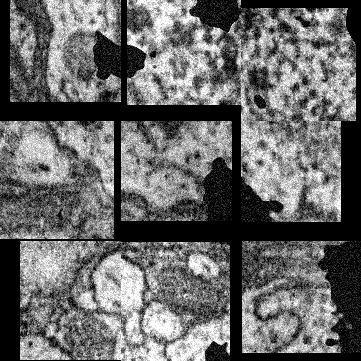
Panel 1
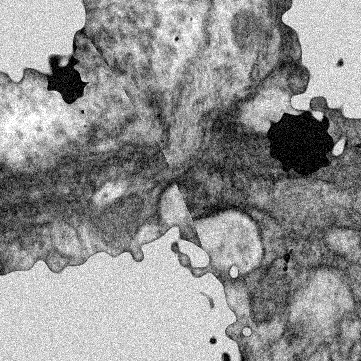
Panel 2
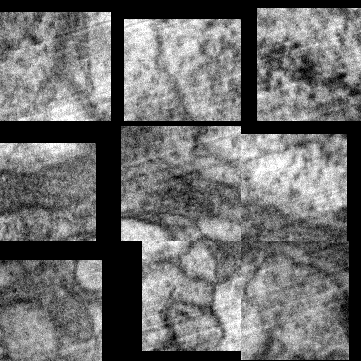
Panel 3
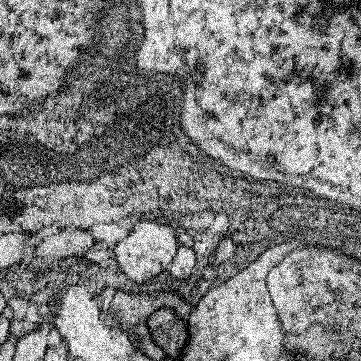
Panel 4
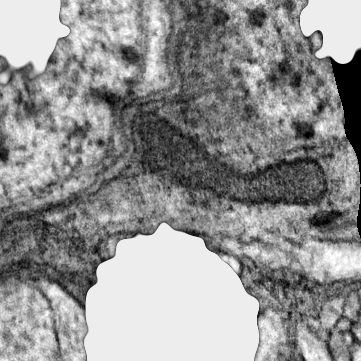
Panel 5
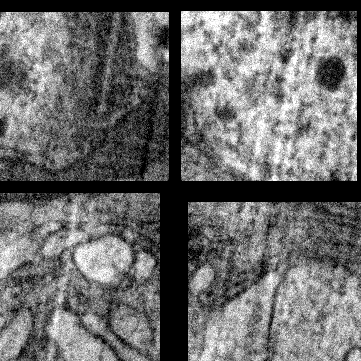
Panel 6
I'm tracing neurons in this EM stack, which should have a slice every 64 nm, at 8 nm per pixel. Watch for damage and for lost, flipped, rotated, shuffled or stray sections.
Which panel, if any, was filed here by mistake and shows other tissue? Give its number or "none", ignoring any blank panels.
none

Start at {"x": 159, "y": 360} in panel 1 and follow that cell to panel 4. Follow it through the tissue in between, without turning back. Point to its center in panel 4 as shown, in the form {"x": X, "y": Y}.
{"x": 126, "y": 312}

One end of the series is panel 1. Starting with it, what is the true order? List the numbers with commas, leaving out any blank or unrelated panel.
1, 2, 3, 4, 5, 6

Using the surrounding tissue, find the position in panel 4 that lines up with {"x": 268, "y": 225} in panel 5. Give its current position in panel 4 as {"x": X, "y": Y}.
{"x": 73, "y": 207}

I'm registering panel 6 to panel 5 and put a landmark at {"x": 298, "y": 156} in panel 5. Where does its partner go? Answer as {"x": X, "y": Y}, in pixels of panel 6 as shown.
{"x": 5, "y": 155}

